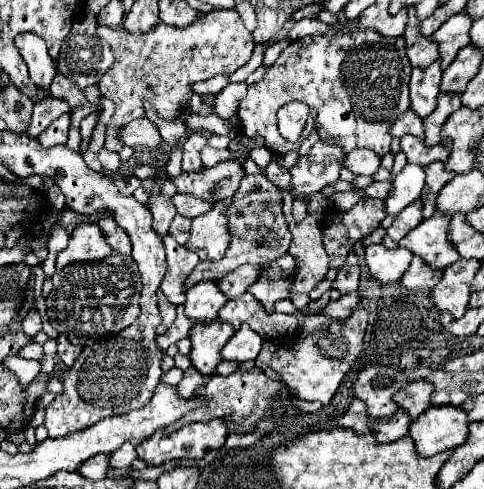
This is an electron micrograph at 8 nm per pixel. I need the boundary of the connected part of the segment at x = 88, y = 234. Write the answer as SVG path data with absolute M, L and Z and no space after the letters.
M82 224L70 234L68 248L58 252L56 270L64 268L70 262L92 262L92 260L104 260L112 254L112 248L108 246L104 232L98 224Z

